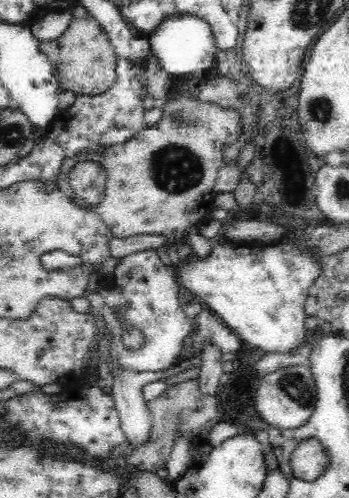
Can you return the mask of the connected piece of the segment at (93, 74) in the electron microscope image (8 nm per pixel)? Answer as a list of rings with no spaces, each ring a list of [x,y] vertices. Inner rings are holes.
[[[84,14],[82,18],[74,18],[62,36],[52,42],[42,41],[39,47],[52,64],[61,91],[97,95],[116,82],[118,58],[115,48],[104,27],[92,15]]]

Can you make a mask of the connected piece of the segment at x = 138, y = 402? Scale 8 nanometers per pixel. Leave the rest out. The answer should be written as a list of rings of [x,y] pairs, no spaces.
[[[111,366],[115,408],[119,413],[121,429],[129,446],[140,448],[150,440],[152,417],[147,402],[142,397],[141,388],[147,382],[158,382],[164,379],[166,370],[148,370],[148,372],[132,372],[122,370],[119,366]]]

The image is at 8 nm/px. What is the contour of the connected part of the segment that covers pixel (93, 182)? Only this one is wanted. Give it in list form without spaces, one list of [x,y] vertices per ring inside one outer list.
[[[77,162],[67,174],[73,194],[84,203],[97,205],[106,196],[107,174],[98,162]]]

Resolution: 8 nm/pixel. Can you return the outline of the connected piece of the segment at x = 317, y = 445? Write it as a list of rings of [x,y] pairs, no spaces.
[[[306,439],[298,443],[291,454],[293,475],[300,480],[314,481],[327,465],[326,450],[318,439]]]

